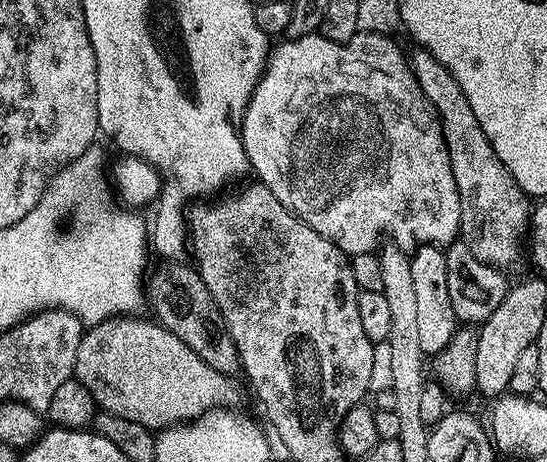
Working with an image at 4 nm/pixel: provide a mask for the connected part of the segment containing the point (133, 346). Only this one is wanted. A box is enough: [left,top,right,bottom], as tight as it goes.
[74,316,238,432]

